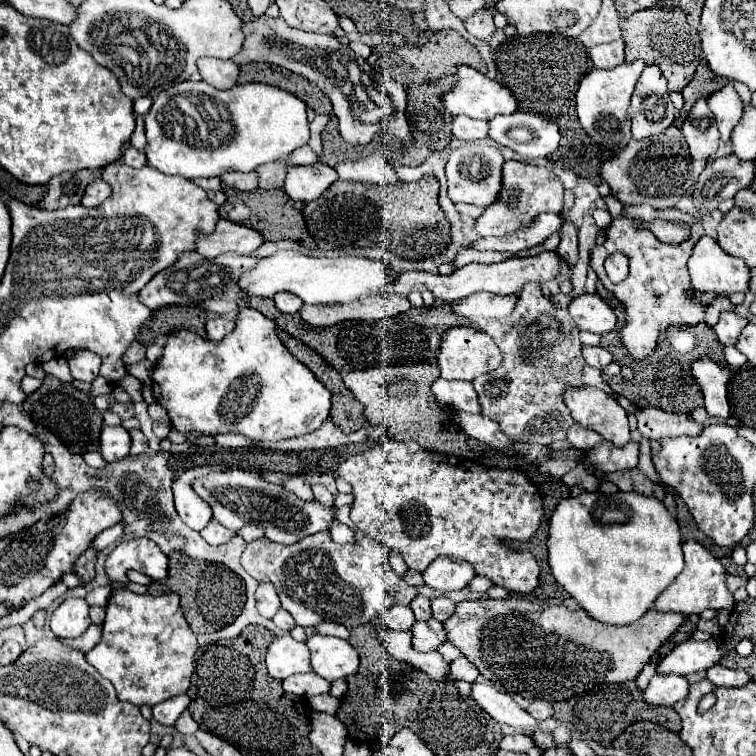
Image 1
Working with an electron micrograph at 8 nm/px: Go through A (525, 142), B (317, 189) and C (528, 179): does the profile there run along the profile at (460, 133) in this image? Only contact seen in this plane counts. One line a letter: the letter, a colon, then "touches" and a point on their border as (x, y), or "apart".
A: touches (487, 128)
B: apart
C: apart

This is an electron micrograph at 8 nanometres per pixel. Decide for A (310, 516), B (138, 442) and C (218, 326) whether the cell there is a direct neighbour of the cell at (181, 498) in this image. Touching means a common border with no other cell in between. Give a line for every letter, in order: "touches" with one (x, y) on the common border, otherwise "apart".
A: touches (202, 497)
B: apart
C: apart

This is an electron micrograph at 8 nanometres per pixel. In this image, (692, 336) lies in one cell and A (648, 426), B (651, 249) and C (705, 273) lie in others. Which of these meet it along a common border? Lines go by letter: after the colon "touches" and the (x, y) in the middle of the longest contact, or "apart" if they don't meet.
A: touches (664, 410)
B: touches (665, 332)
C: apart

